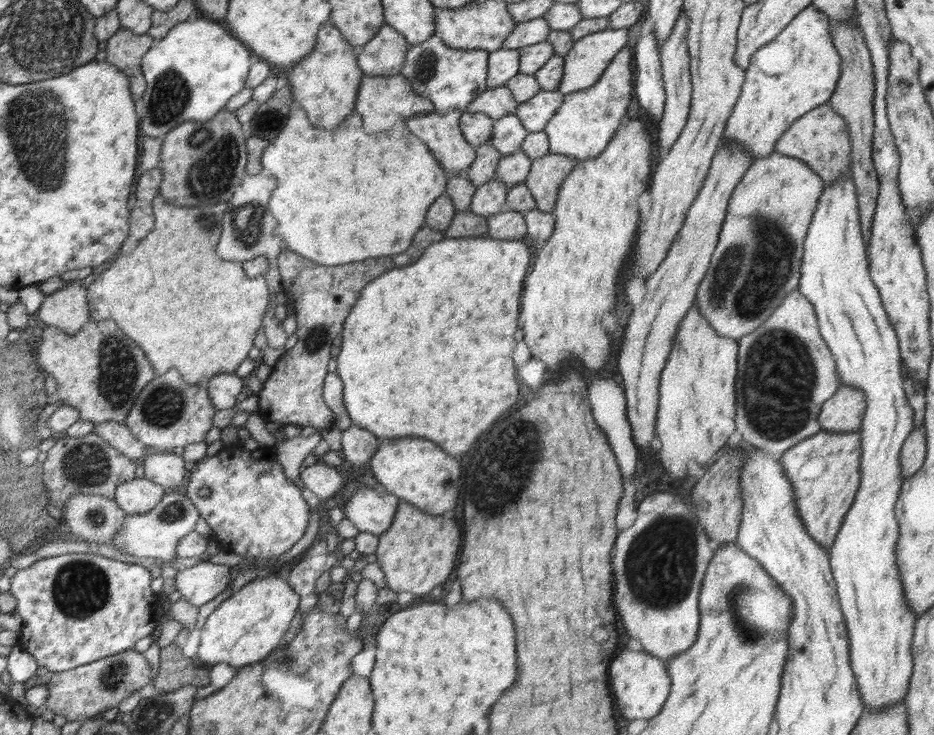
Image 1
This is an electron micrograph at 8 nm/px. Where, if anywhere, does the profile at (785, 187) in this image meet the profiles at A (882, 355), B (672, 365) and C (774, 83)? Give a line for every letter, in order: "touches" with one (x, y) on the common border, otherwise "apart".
A: touches (805, 235)
B: touches (711, 326)
C: touches (764, 157)

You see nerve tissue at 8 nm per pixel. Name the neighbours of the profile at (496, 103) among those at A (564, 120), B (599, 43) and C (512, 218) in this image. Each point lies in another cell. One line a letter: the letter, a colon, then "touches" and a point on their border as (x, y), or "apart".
A: apart
B: apart
C: apart

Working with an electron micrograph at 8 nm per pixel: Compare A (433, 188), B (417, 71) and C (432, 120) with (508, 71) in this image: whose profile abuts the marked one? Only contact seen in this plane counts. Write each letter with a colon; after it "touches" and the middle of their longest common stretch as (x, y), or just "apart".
A: apart
B: touches (486, 72)
C: apart

